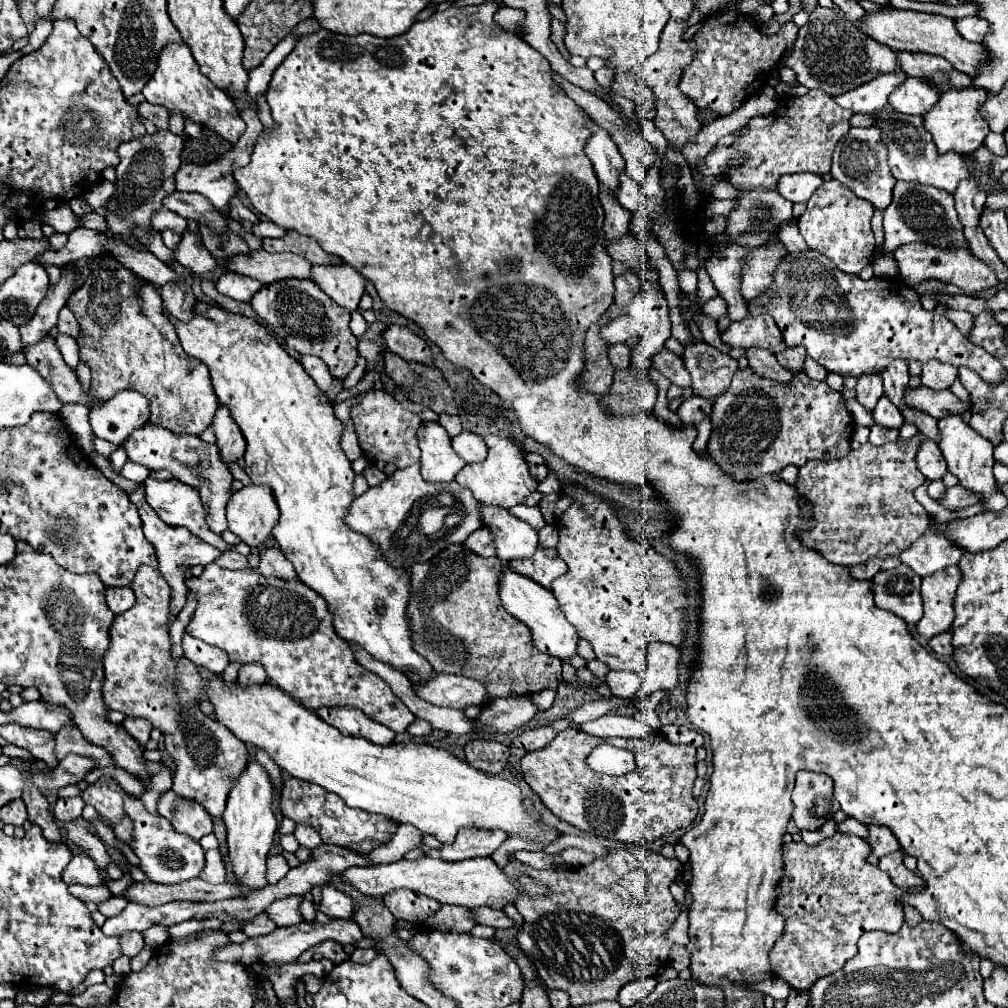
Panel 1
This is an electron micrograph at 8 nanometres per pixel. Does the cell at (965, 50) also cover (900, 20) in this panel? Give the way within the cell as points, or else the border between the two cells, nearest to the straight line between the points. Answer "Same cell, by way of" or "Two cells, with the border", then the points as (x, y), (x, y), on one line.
Same cell, by way of (929, 40)

